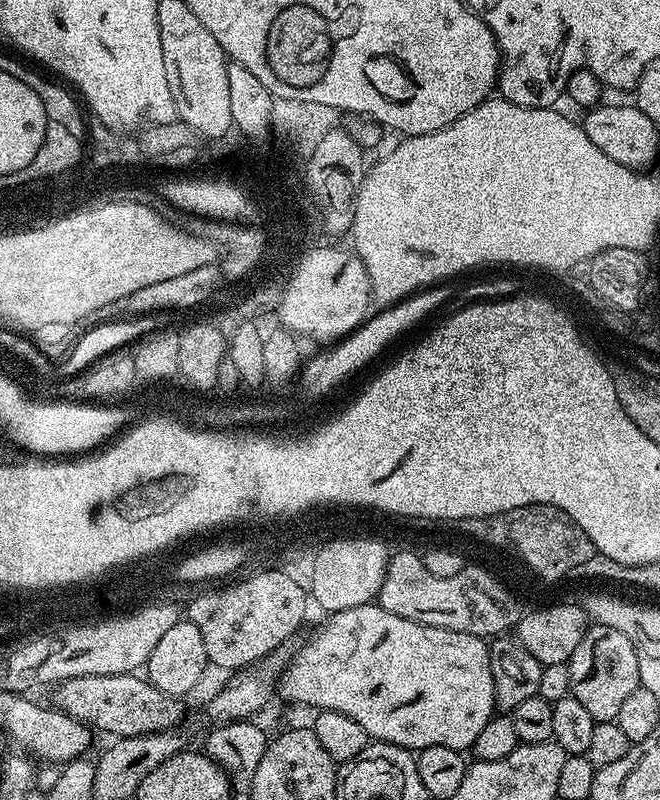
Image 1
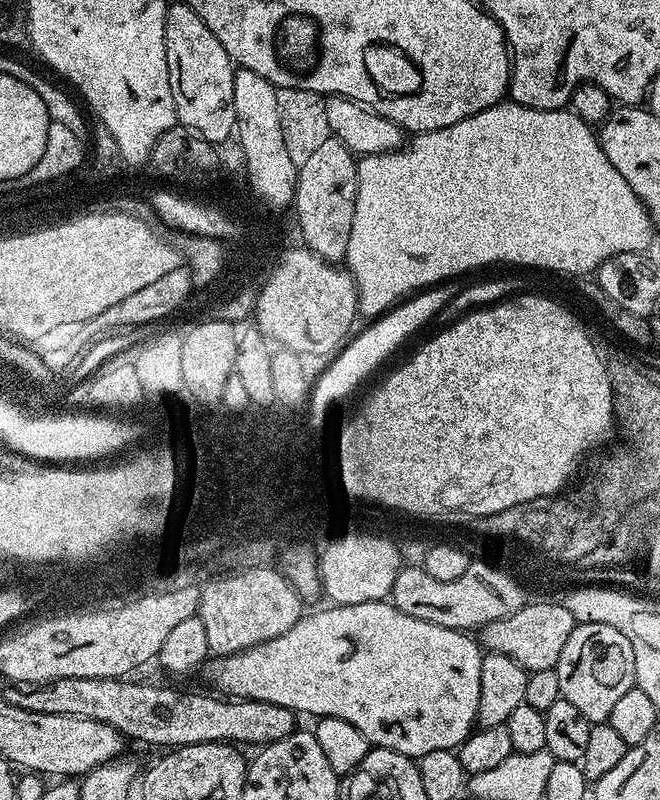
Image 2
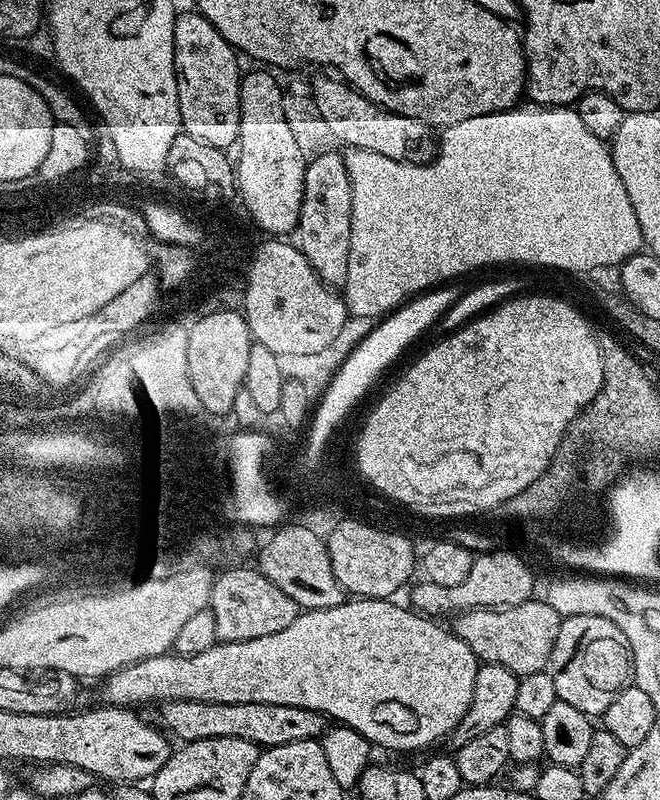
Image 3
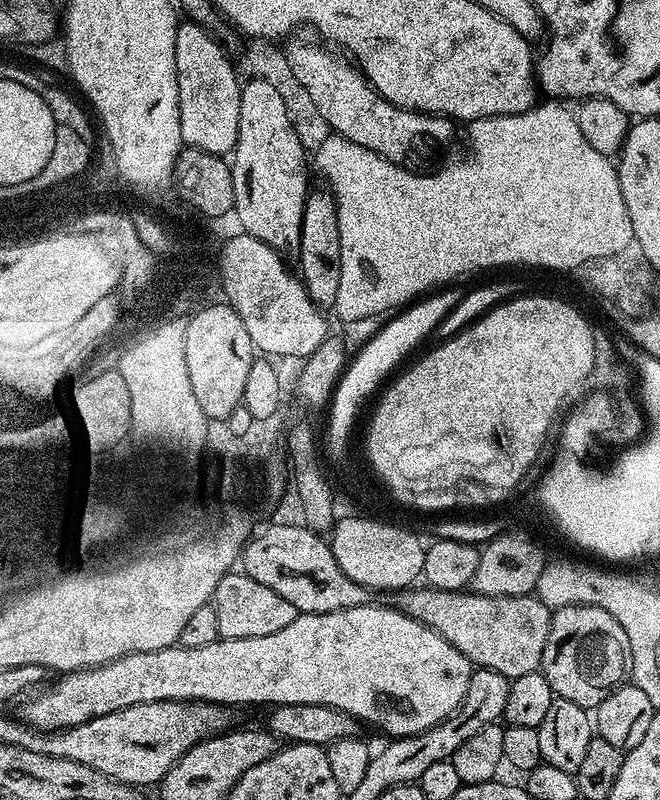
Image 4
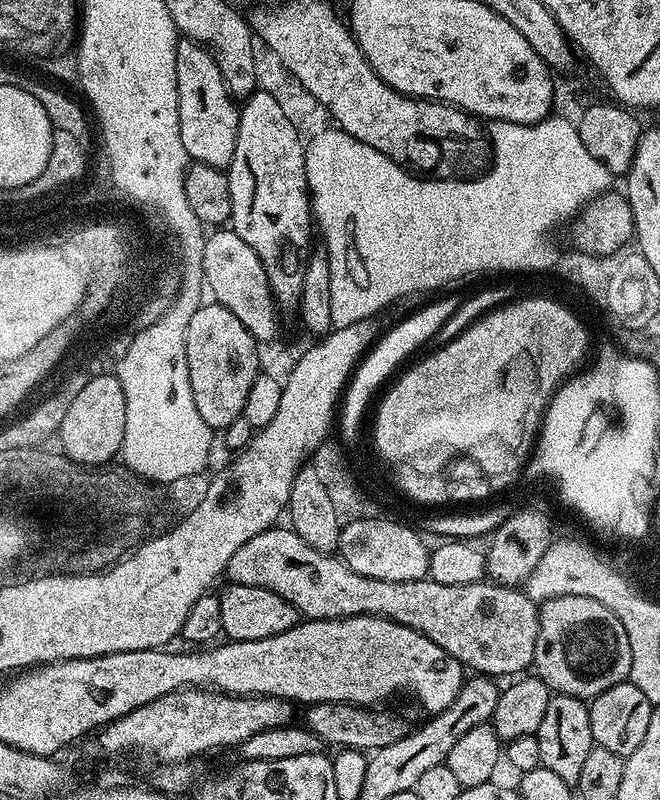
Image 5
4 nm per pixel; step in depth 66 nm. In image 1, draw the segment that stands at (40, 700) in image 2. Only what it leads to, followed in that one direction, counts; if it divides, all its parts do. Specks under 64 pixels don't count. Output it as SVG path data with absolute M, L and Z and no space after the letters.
M90 674L62 680L55 685L51 703L81 720L97 733L109 732L112 738L121 736L141 736L165 732L179 725L184 716L184 708L177 697L158 690L143 675L126 674Z

